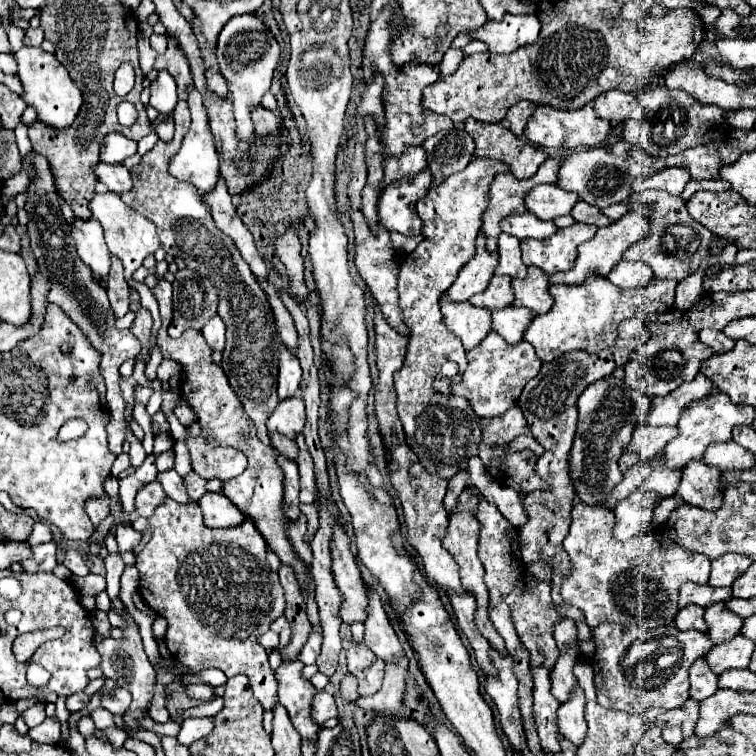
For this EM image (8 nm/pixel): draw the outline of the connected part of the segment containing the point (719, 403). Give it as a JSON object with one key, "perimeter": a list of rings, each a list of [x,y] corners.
{"perimeter":[[[716,392],[710,398],[706,398],[706,402],[694,402],[694,406],[690,406],[690,410],[682,412],[682,416],[678,420],[678,436],[672,442],[668,442],[668,446],[664,448],[660,458],[662,458],[662,462],[666,462],[666,466],[680,470],[686,466],[686,462],[702,458],[708,444],[730,442],[732,428],[738,424],[750,424],[752,420],[754,420],[752,406],[734,406],[734,402],[730,402],[730,398],[726,398],[726,394]]]}

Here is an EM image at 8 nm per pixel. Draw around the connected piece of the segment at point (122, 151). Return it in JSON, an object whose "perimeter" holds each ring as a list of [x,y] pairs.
{"perimeter":[[[108,134],[100,148],[100,160],[106,164],[122,164],[126,158],[136,154],[136,142],[122,134]]]}

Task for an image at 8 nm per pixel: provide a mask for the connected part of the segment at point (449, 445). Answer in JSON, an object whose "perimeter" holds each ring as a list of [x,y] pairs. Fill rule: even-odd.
{"perimeter":[[[472,158],[472,162],[462,170],[456,172],[454,176],[448,176],[440,186],[434,186],[422,200],[416,204],[416,212],[422,218],[422,234],[424,240],[416,246],[412,254],[408,254],[400,274],[398,274],[398,294],[400,294],[400,308],[404,310],[404,320],[410,328],[410,346],[408,354],[404,360],[404,366],[394,374],[394,388],[396,388],[396,408],[400,422],[406,432],[406,442],[418,456],[420,464],[444,478],[450,480],[458,470],[466,470],[468,460],[472,456],[478,456],[478,444],[482,442],[480,438],[480,418],[470,410],[470,404],[466,398],[458,396],[446,396],[434,388],[436,374],[440,366],[446,360],[452,360],[456,364],[466,366],[466,350],[462,350],[462,342],[448,332],[448,328],[442,322],[440,314],[440,296],[454,284],[454,278],[458,276],[458,270],[474,256],[474,242],[482,226],[482,212],[486,210],[486,198],[488,198],[488,186],[494,180],[496,174],[500,172],[510,172],[506,162],[502,160],[492,160],[492,158]]]}

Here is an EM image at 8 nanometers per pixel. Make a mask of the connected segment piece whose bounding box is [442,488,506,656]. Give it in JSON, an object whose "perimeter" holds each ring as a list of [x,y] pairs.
{"perimeter":[[[464,488],[464,492],[460,494],[458,500],[460,500],[460,502],[458,502],[458,508],[456,508],[454,514],[450,516],[448,534],[446,534],[446,538],[442,540],[442,546],[456,558],[456,562],[458,562],[458,566],[460,566],[462,586],[464,586],[470,594],[474,594],[474,598],[476,598],[476,602],[478,602],[478,610],[476,610],[474,622],[476,622],[480,634],[490,642],[490,646],[492,646],[494,650],[498,650],[498,654],[506,656],[506,646],[504,646],[504,642],[502,642],[502,636],[494,630],[494,626],[492,626],[492,622],[490,622],[490,618],[488,618],[488,612],[486,612],[486,608],[488,608],[488,588],[486,588],[486,584],[484,584],[484,580],[482,580],[482,576],[484,576],[484,566],[482,566],[482,562],[480,562],[480,558],[478,558],[478,530],[480,530],[480,524],[478,524],[478,520],[476,520],[476,516],[474,516],[476,506],[478,506],[476,492]]]}

